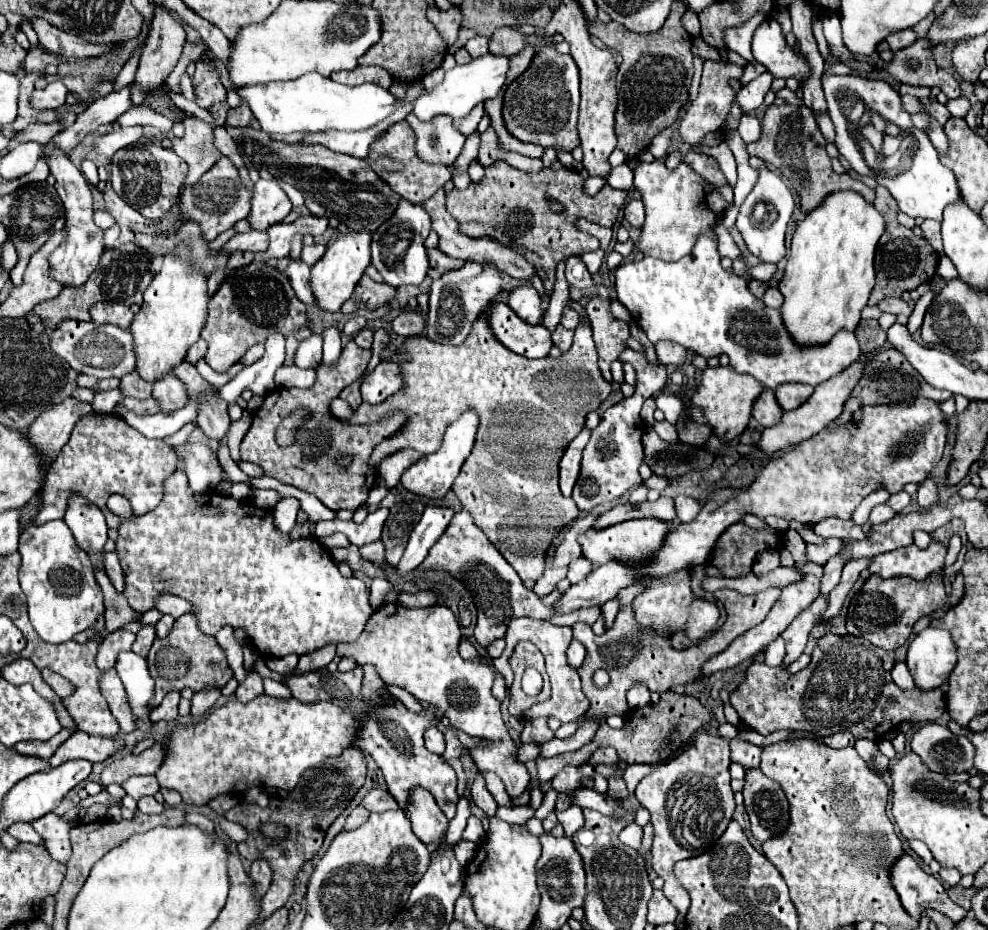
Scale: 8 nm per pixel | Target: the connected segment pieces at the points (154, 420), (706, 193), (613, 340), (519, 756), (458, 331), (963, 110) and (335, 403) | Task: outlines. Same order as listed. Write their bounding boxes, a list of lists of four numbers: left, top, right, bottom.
[[121,401,197,439],[635,159,727,261],[585,297,631,383],[515,743,539,761],[427,261,503,345],[946,96,971,118],[331,399,353,419]]

